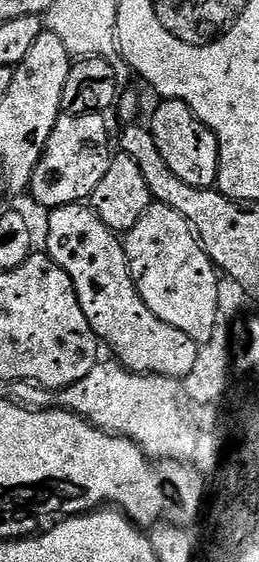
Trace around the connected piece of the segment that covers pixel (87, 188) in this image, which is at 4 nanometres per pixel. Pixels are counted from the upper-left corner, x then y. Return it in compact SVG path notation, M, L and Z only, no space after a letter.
M61 114L36 166L30 188L30 195L45 209L91 200L94 189L98 189L102 177L106 177L114 154L114 139L108 136L108 123L104 119L107 118L103 114Z

